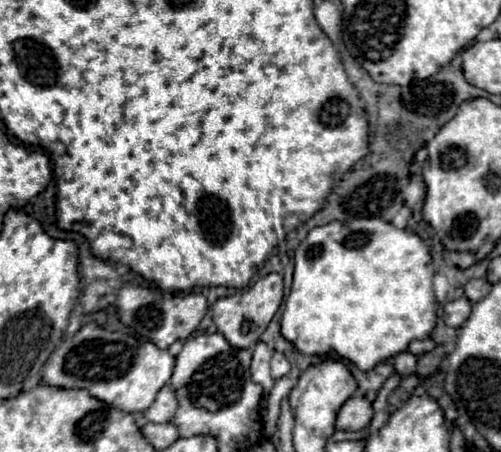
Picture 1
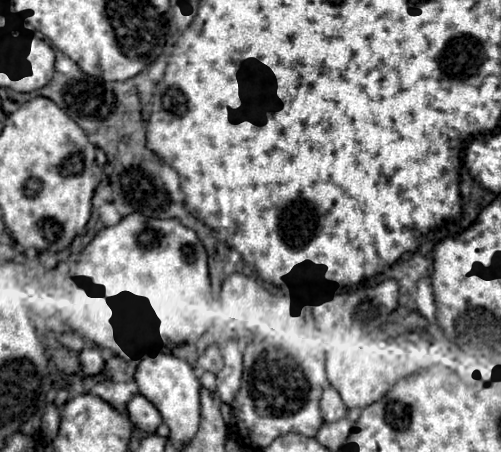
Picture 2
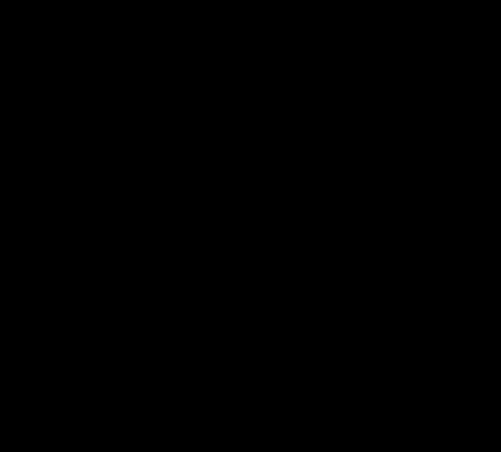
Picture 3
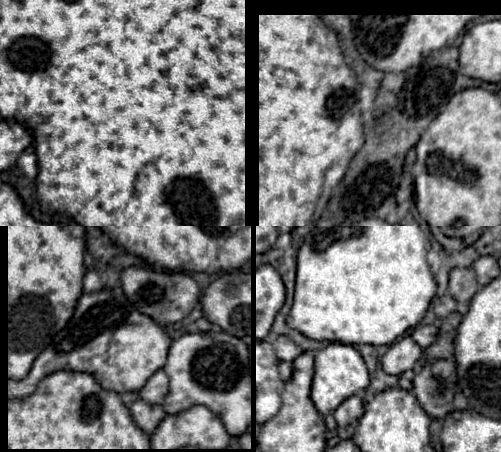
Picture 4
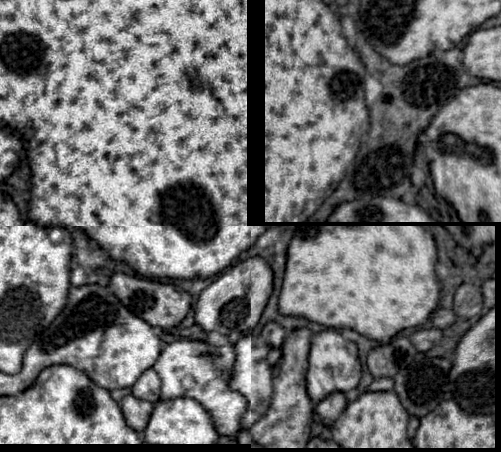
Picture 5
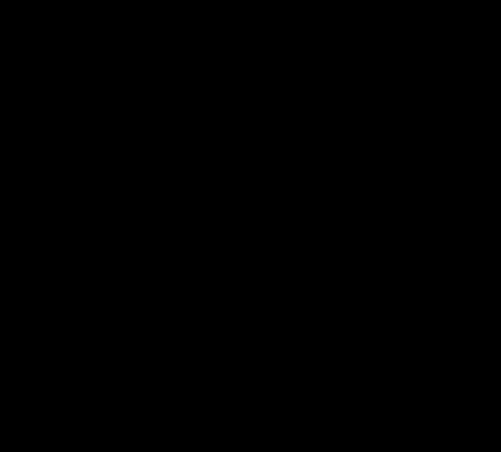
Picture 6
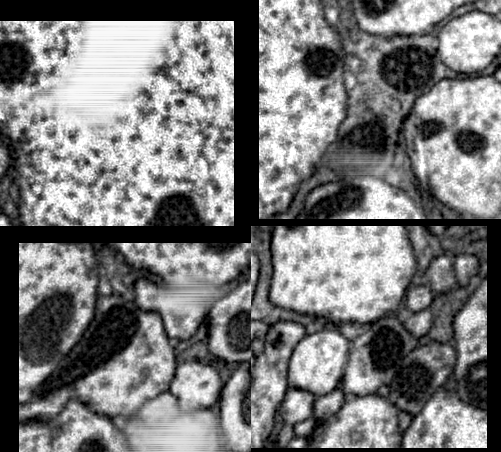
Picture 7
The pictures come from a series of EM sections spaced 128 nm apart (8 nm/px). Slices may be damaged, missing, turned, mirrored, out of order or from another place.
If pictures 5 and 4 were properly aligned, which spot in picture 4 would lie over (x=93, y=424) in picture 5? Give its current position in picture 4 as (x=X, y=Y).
(x=95, y=429)

